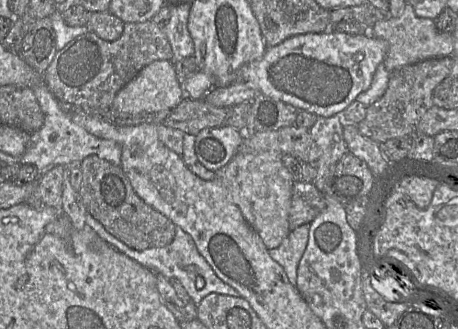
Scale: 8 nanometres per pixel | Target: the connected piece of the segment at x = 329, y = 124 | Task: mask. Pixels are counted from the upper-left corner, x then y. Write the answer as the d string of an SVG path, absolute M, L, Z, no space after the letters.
M340 114L331 117L318 117L309 129L320 149L320 157L314 163L317 175L313 180L316 188L324 193L325 184L332 176L336 163L348 152L343 137L344 120Z

